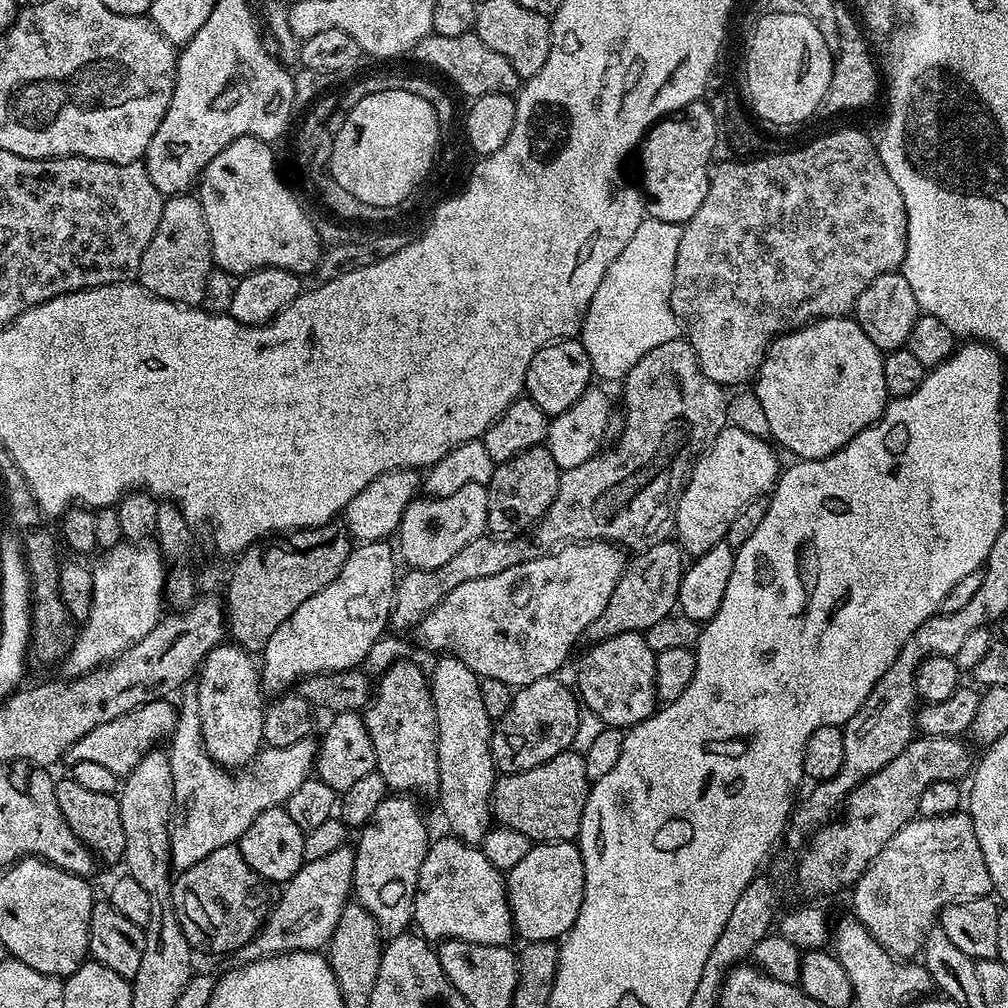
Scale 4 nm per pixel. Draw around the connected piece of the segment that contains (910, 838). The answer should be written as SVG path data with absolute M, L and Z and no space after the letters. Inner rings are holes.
M957 810L949 816L926 816L911 820L870 862L870 866L856 880L851 889L852 908L860 925L874 937L886 951L897 958L912 958L921 951L930 929L937 923L939 914L948 904L958 900L973 900L992 892L990 870L982 858L978 838L974 834L972 818L967 811Z

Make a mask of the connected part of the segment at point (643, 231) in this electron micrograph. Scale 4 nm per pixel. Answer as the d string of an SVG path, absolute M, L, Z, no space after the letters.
M651 218L644 219L638 226L638 230L634 230L634 234L630 237L628 245L622 250L622 254L618 254L618 258L614 258L614 262L610 262L610 270L606 270L602 282L598 282L598 290L594 290L594 298L590 298L590 306L584 315L584 324L580 327L578 339L582 342L586 354L590 354L590 366L599 379L601 376L604 380L623 381L628 372L634 370L634 366L638 366L638 362L642 362L642 358L646 358L646 354L650 354L650 350L654 350L654 346L662 346L662 342L681 339L682 321L672 308L672 283L674 282L674 266L678 258L678 242L682 242L683 233L683 227L674 222L658 222Z

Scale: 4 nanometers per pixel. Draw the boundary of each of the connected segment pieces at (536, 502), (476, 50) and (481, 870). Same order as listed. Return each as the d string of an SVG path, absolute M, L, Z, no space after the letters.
M546 446L522 450L522 454L497 464L486 485L488 528L496 534L516 534L512 532L520 532L528 527L531 529L544 517L550 502L554 502L558 494L561 471L558 462L554 462L554 454L550 454Z
M475 31L464 32L460 36L438 36L431 35L422 38L414 49L417 56L424 64L437 68L448 80L456 83L460 92L465 92L468 98L485 96L486 94L512 94L521 87L522 77L498 54L498 50L490 50L486 42L476 37Z
M444 834L444 837L442 837L441 840L433 839L431 843L429 843L428 853L422 862L422 870L418 874L418 886L416 887L416 893L414 894L412 919L415 927L420 927L417 928L419 935L423 936L424 939L429 942L443 942L450 939L465 940L466 942L474 942L475 944L481 944L482 946L498 946L499 944L507 945L509 943L508 939L513 939L514 929L512 927L512 911L508 905L508 885L506 883L505 873L499 872L494 866L490 866L486 854L481 852L479 847L465 844L463 840L457 840L456 837L451 834Z

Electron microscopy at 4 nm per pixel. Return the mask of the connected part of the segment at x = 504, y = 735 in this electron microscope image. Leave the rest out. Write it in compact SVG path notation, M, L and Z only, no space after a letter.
M547 676L515 689L512 705L504 717L495 721L492 730L492 761L501 773L525 772L572 748L582 704L569 688L560 678Z

